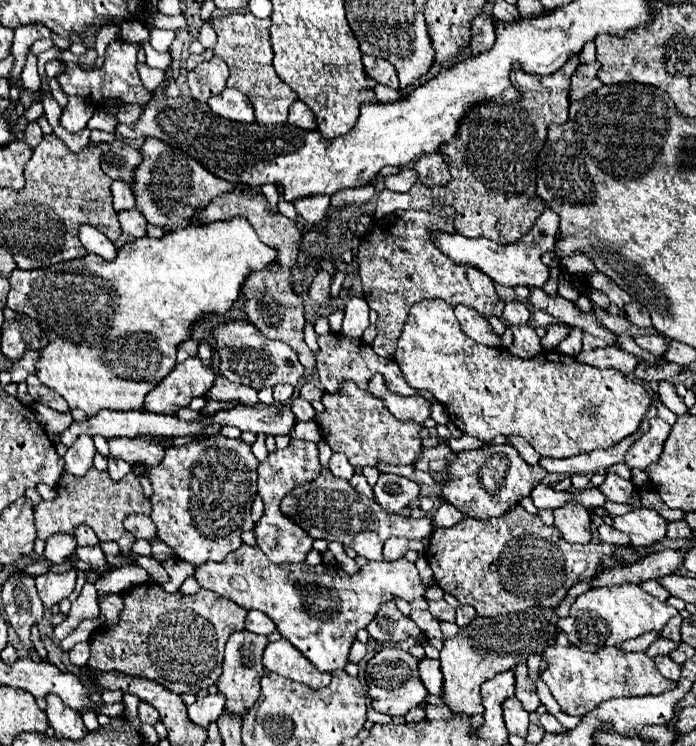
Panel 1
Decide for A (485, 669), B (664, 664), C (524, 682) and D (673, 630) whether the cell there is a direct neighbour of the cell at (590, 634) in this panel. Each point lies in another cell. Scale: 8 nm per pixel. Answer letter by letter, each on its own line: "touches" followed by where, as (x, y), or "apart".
A: touches (558, 627)
B: apart
C: apart
D: touches (668, 621)

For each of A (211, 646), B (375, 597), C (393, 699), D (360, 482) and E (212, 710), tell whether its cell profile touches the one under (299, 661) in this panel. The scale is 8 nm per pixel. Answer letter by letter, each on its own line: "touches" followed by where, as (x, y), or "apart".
A: apart
B: touches (305, 656)
C: apart
D: apart
E: apart

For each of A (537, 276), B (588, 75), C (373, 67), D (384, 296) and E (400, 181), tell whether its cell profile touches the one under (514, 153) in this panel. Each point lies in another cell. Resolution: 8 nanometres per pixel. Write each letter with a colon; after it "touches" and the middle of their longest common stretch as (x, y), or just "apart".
A: touches (496, 241)
B: touches (570, 83)
C: apart
D: touches (406, 209)
E: touches (401, 191)

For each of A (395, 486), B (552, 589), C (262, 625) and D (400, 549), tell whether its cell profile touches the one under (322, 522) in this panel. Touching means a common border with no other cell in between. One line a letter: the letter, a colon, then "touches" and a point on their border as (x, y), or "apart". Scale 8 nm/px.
A: touches (384, 509)
B: touches (428, 536)
C: apart
D: touches (400, 537)

